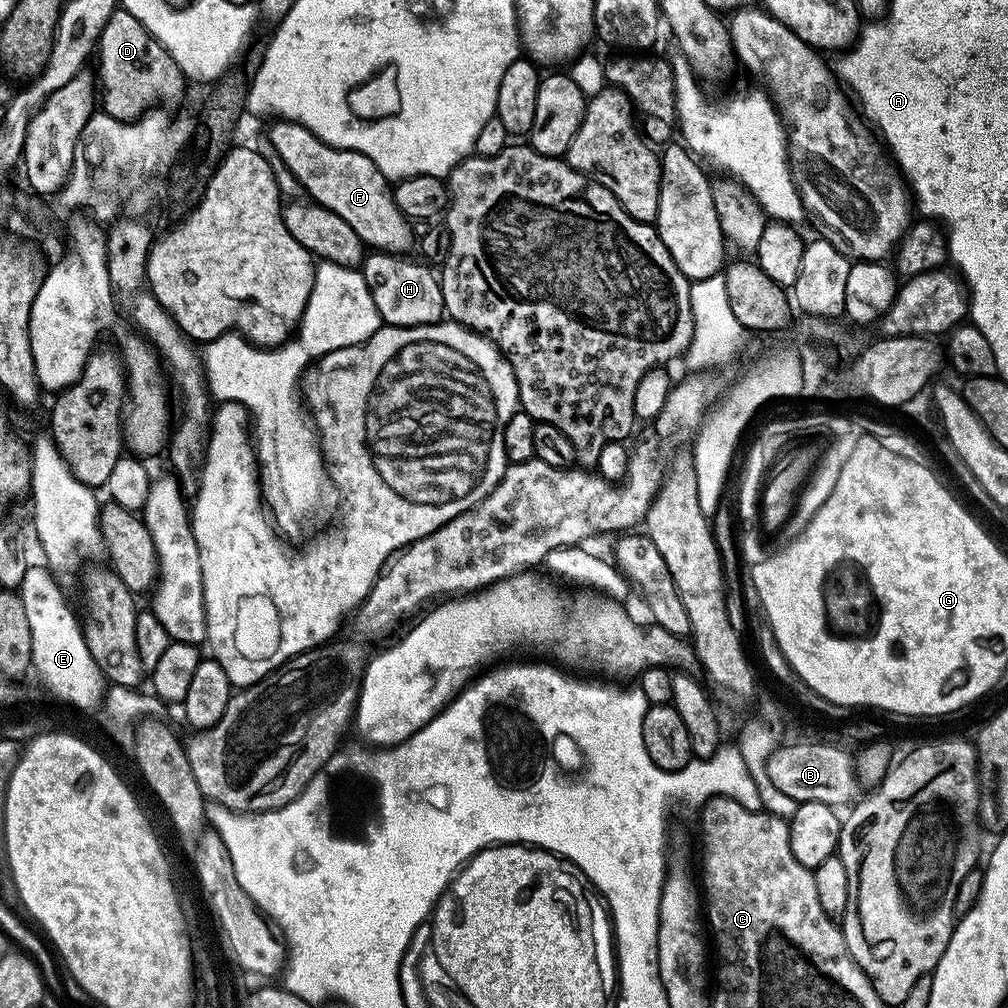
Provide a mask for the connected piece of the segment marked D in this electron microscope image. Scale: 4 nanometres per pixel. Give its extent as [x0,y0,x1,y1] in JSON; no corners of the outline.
[94,10,184,120]

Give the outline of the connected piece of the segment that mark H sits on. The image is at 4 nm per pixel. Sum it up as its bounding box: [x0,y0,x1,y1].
[364,250,445,326]

